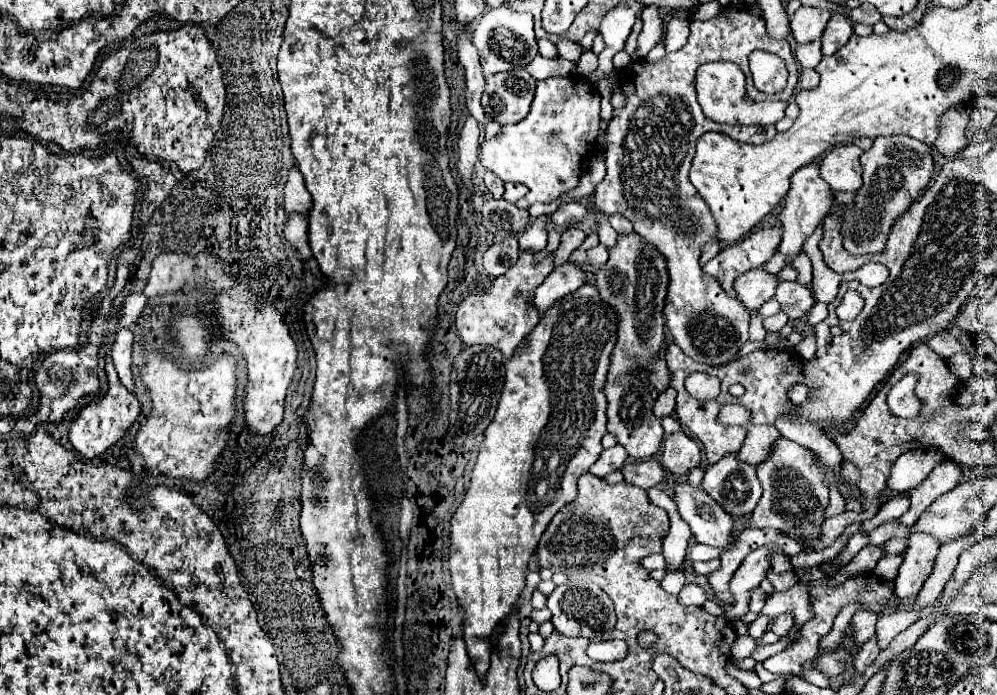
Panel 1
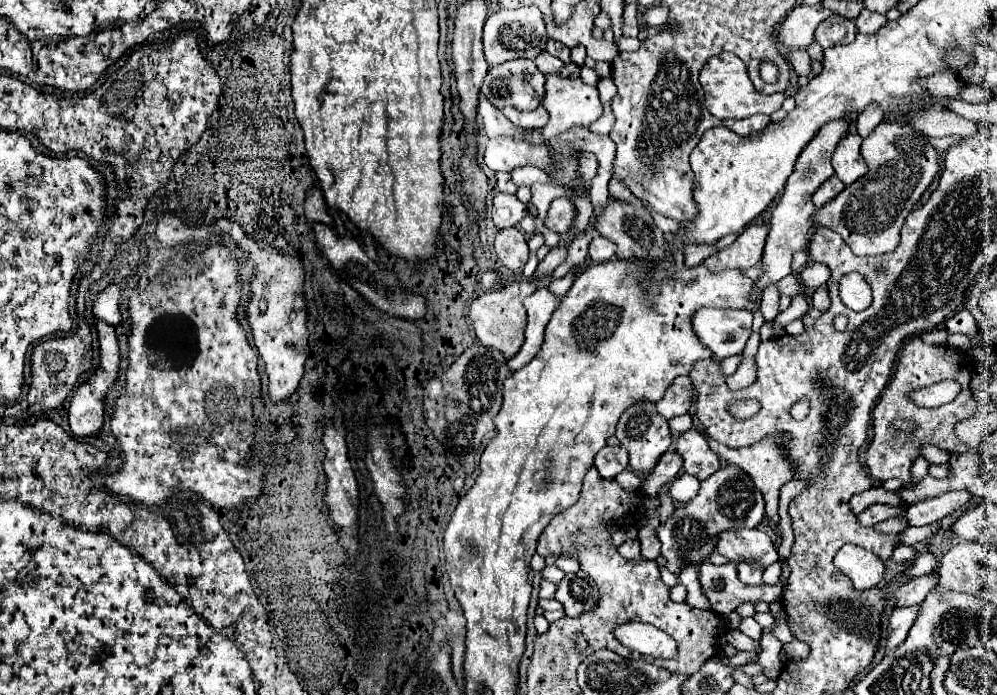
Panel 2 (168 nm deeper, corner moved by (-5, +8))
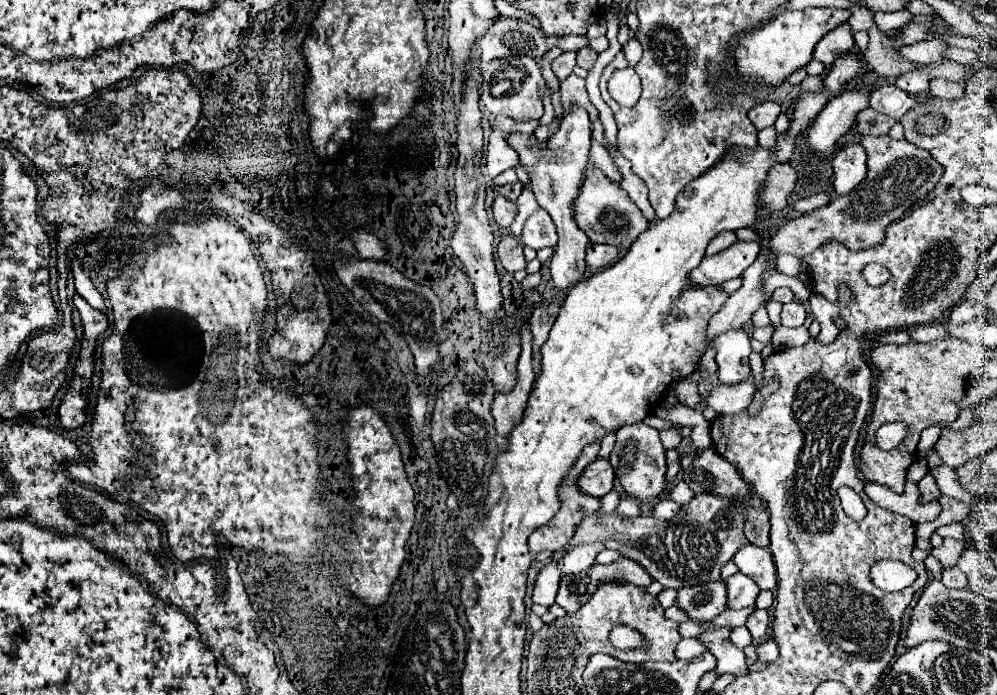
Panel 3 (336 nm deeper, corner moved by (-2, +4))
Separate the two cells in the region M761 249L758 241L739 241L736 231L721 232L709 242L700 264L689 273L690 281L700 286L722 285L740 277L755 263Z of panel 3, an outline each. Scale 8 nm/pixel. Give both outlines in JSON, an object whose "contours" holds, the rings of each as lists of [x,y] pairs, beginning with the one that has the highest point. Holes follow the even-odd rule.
{"contours":[[[[725,231],[721,232],[721,234],[717,234],[717,236],[709,242],[709,245],[707,245],[704,257],[710,257],[726,250],[731,244],[734,244],[736,240],[738,240],[738,238],[736,238],[736,231]]],[[[738,239],[726,250],[702,257],[700,264],[689,273],[690,281],[700,286],[722,285],[731,278],[740,277],[755,263],[761,249],[762,245],[758,241]]]]}

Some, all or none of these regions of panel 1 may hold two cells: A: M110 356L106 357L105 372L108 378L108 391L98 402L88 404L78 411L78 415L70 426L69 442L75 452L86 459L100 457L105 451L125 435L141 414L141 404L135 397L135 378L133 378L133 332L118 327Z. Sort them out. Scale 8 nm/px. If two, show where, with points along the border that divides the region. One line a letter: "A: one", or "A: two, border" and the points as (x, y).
A: two, border (110, 356), (118, 379), (134, 394)

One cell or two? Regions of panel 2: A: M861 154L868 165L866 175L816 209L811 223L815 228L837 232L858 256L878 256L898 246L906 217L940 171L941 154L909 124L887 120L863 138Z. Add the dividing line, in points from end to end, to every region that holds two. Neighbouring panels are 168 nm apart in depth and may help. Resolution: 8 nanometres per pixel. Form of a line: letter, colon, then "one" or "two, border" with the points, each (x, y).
A: one

